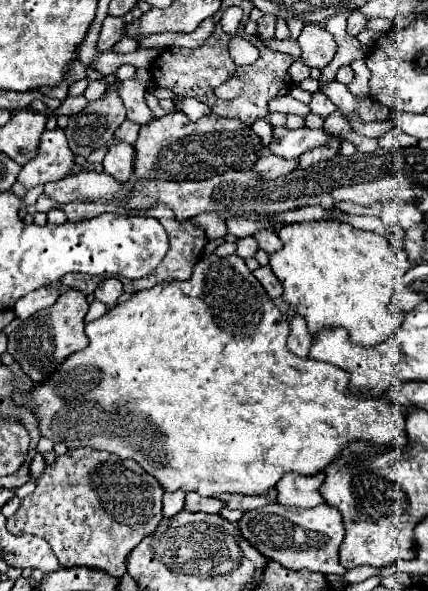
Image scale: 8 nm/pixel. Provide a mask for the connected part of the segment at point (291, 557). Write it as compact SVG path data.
M280 503L266 505L244 513L240 519L242 535L270 561L278 561L286 569L310 569L324 575L342 575L346 569L338 563L338 549L344 539L342 515L330 505L318 505L312 509L284 507Z

